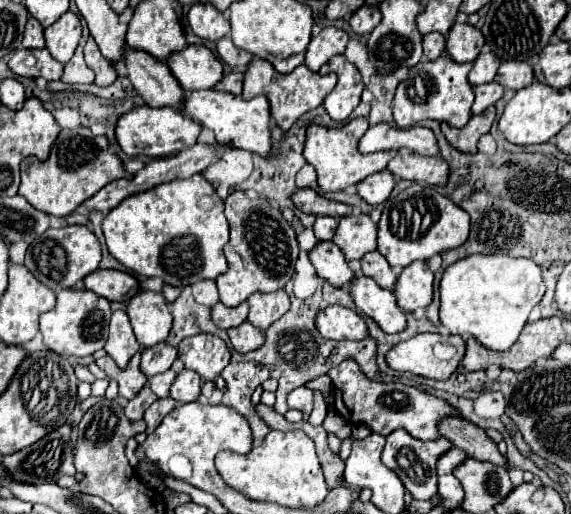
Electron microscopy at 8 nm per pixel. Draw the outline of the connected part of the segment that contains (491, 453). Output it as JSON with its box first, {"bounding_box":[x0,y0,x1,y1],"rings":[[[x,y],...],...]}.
{"bounding_box":[440,418,504,466],"rings":[[[444,418],[440,424],[440,434],[448,438],[456,448],[462,448],[474,460],[484,460],[500,466],[504,464],[502,454],[486,436],[486,432],[464,418]]]}

